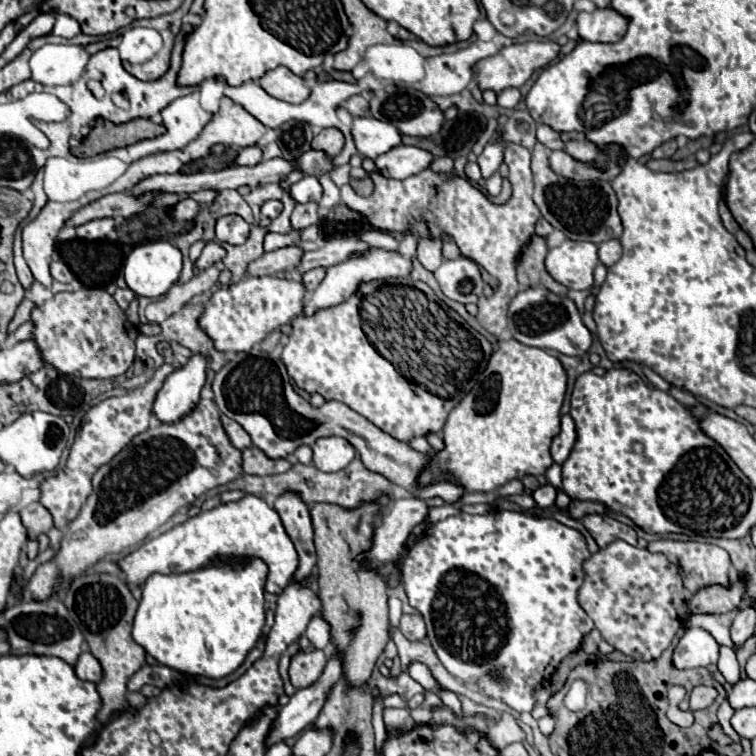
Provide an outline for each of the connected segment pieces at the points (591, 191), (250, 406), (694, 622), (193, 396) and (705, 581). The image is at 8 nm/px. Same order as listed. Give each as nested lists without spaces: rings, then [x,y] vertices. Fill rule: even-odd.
[[[541,143],[533,149],[533,201],[539,207],[543,219],[547,219],[553,229],[567,235],[567,239],[573,241],[589,241],[589,243],[603,243],[609,239],[619,239],[623,233],[621,219],[617,213],[617,197],[615,191],[609,187],[609,181],[571,181],[551,171],[547,161],[549,149]],[[609,215],[611,215],[611,227],[609,227]]]
[[[253,347],[247,353],[237,353],[213,379],[213,401],[217,409],[235,419],[251,437],[251,443],[259,447],[269,459],[281,459],[293,453],[301,445],[313,445],[319,437],[343,437],[359,453],[363,465],[369,471],[381,473],[391,483],[409,489],[415,497],[431,499],[441,497],[445,503],[455,503],[463,495],[463,487],[441,481],[429,487],[419,487],[415,481],[431,455],[413,451],[407,443],[393,439],[363,415],[353,411],[341,401],[325,401],[321,407],[313,407],[291,387],[289,375],[281,361],[273,361],[263,349]]]
[[[736,611],[727,615],[689,615],[687,617],[687,627],[703,627],[707,629],[719,645],[733,647],[733,641],[729,637],[731,622],[735,618]]]
[[[193,355],[187,367],[173,371],[165,379],[153,401],[153,415],[161,423],[175,423],[189,415],[199,401],[199,391],[205,385],[205,379],[207,359],[203,355]]]
[[[657,539],[651,541],[647,545],[647,549],[651,553],[663,553],[671,563],[677,563],[683,575],[683,583],[685,587],[695,593],[703,587],[709,585],[723,585],[729,587],[731,585],[731,559],[729,553],[717,545],[709,545],[709,543],[697,543],[697,541],[665,541],[665,539]]]

